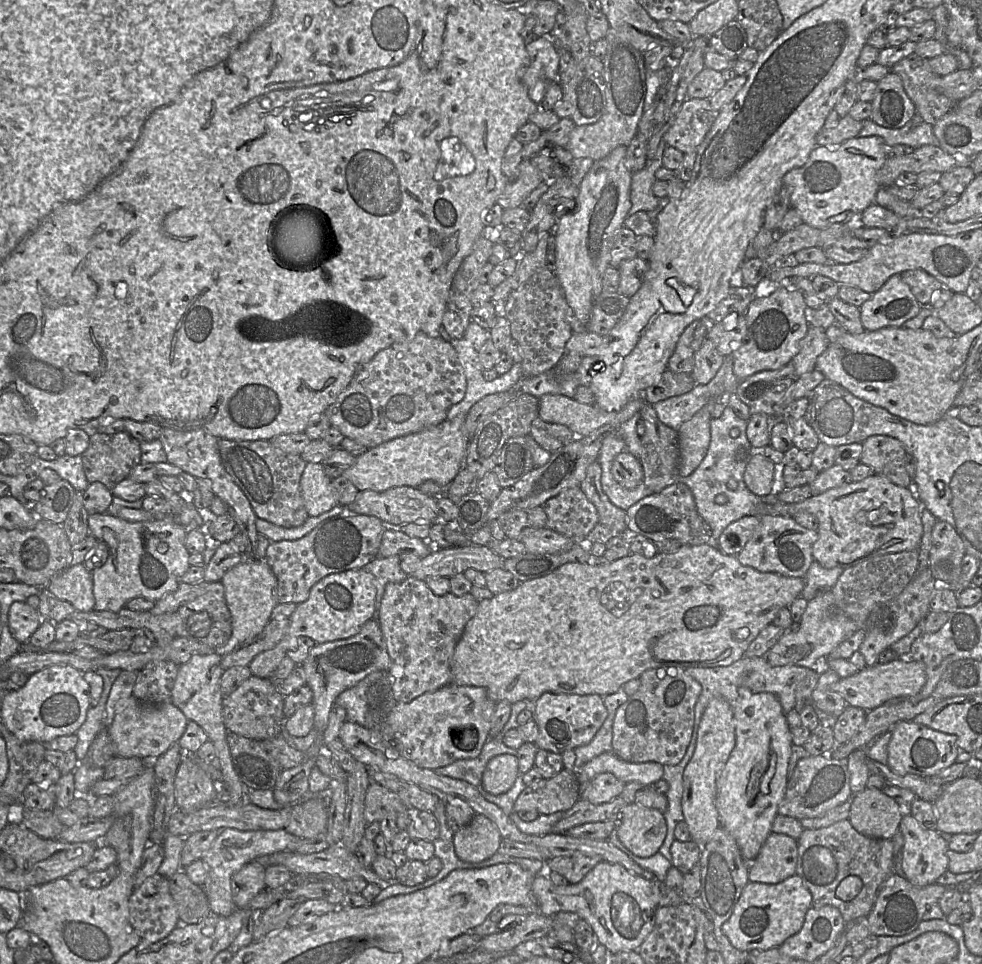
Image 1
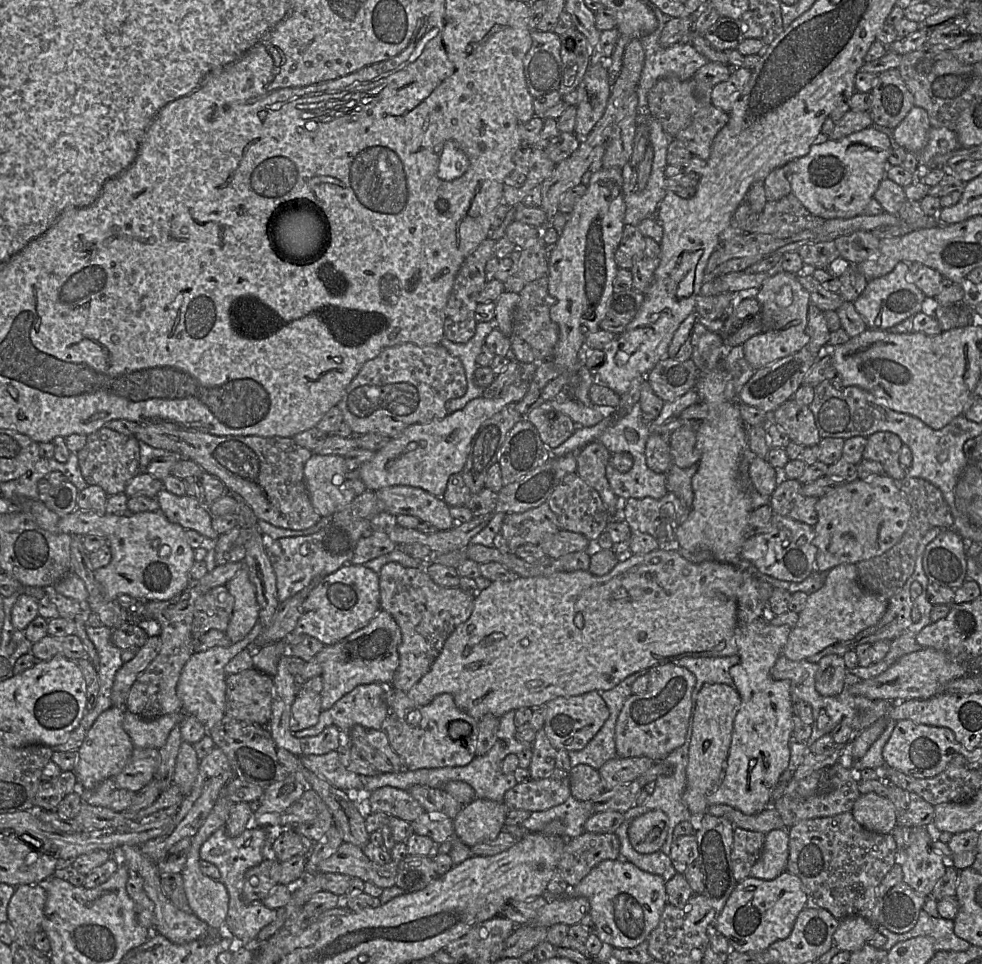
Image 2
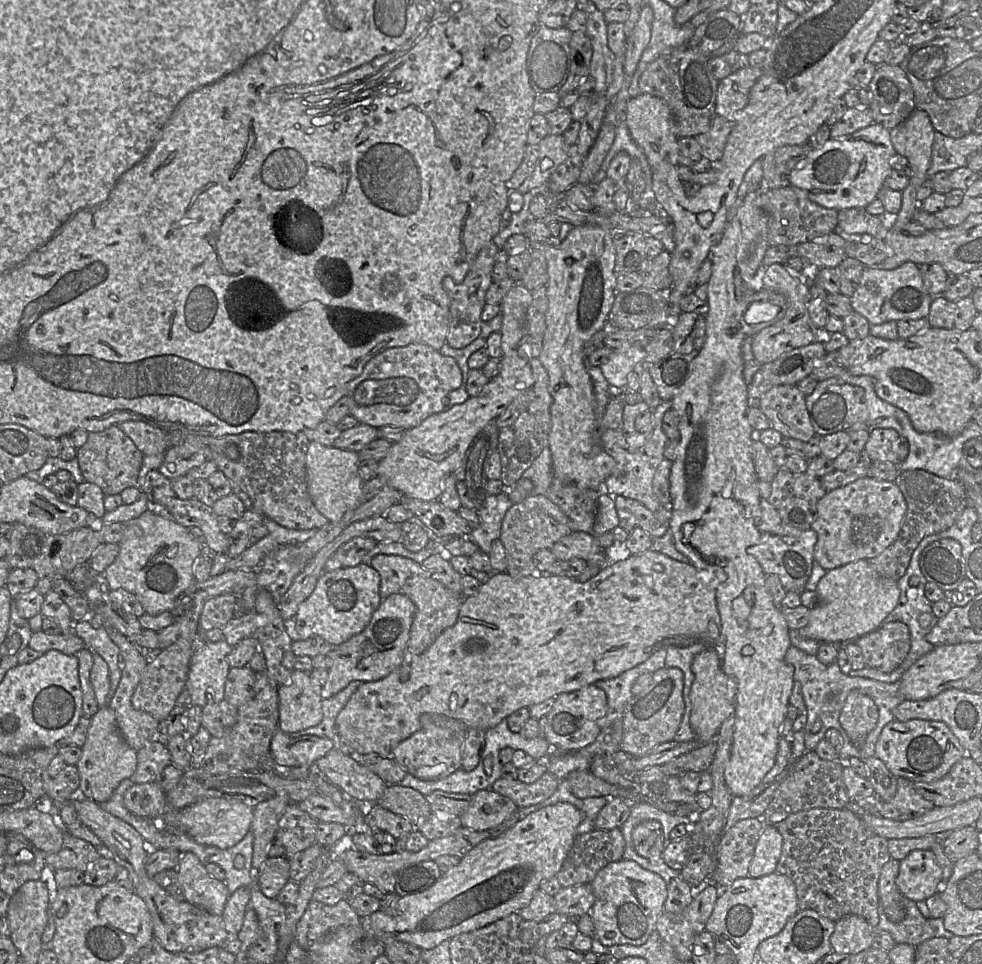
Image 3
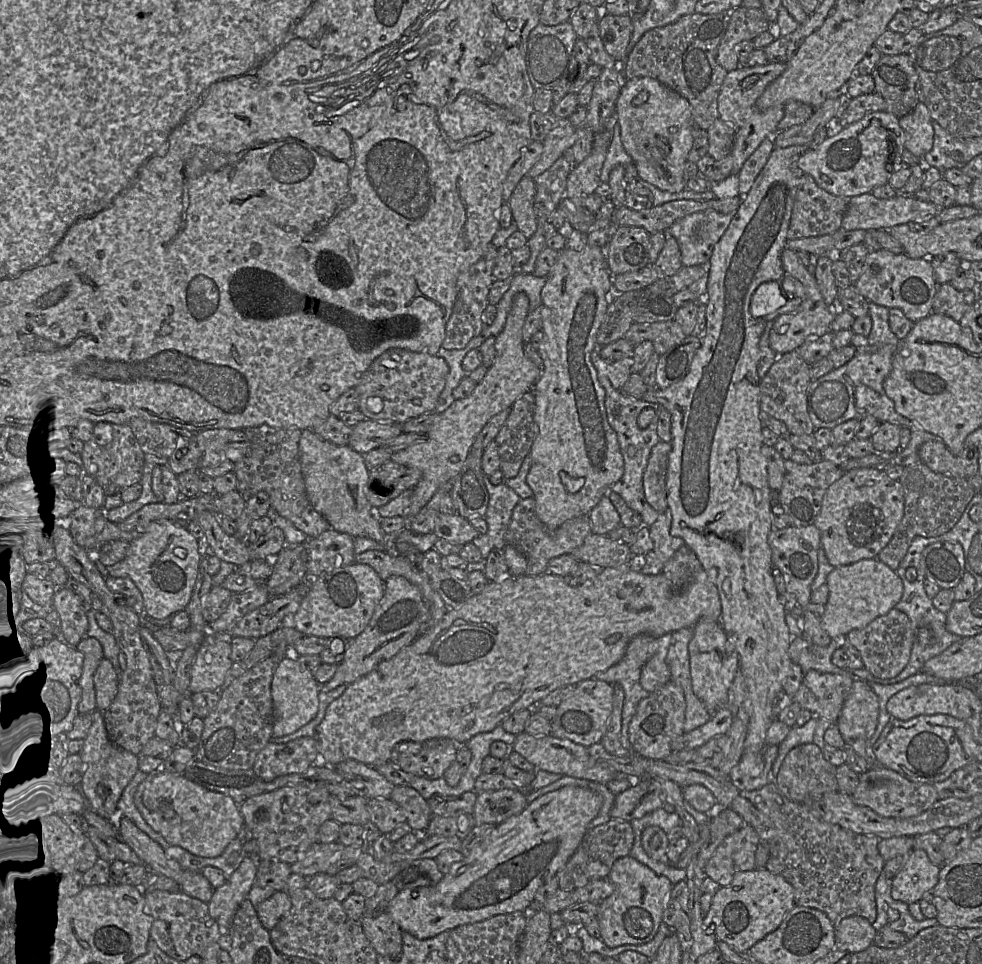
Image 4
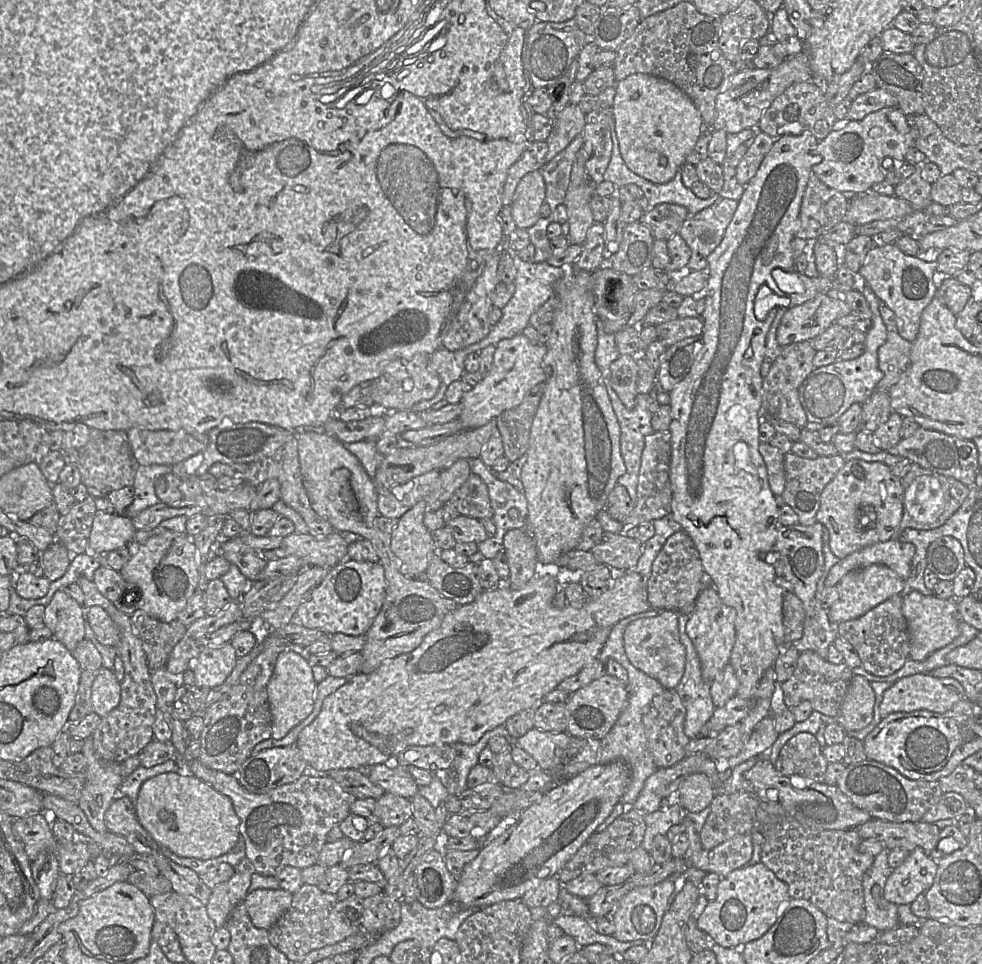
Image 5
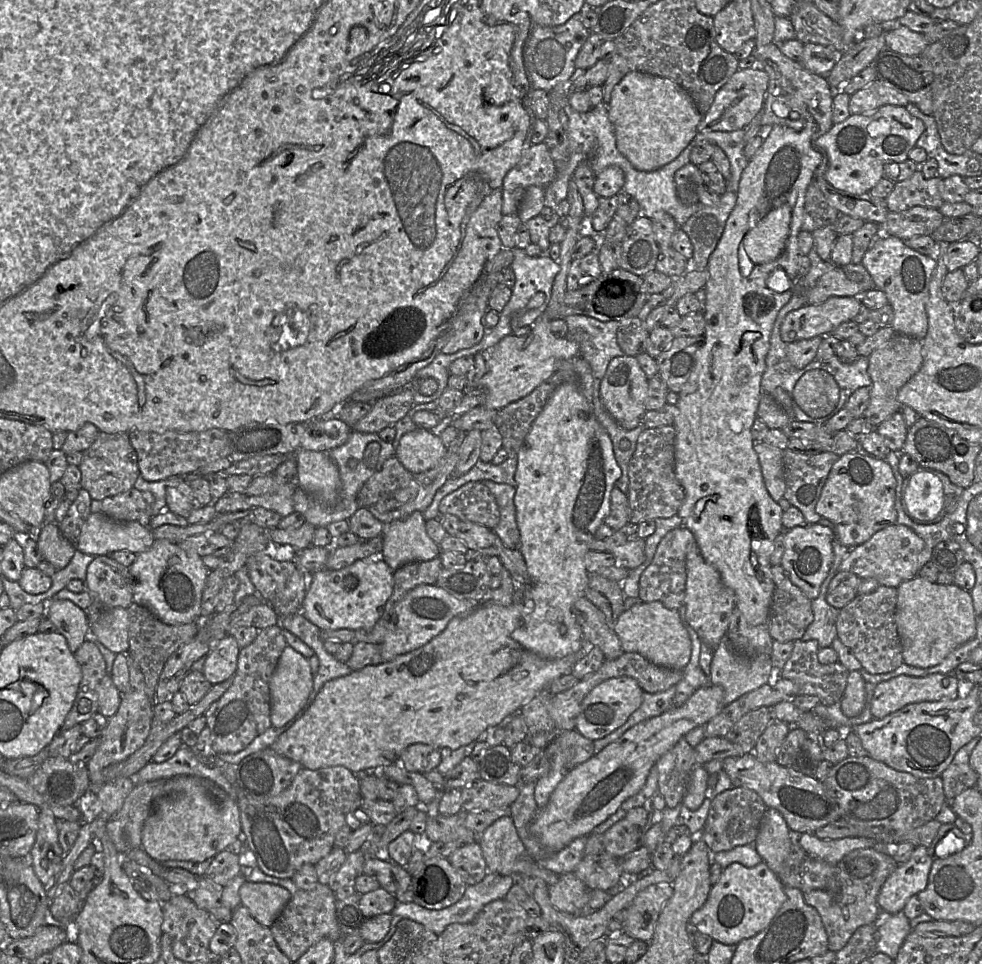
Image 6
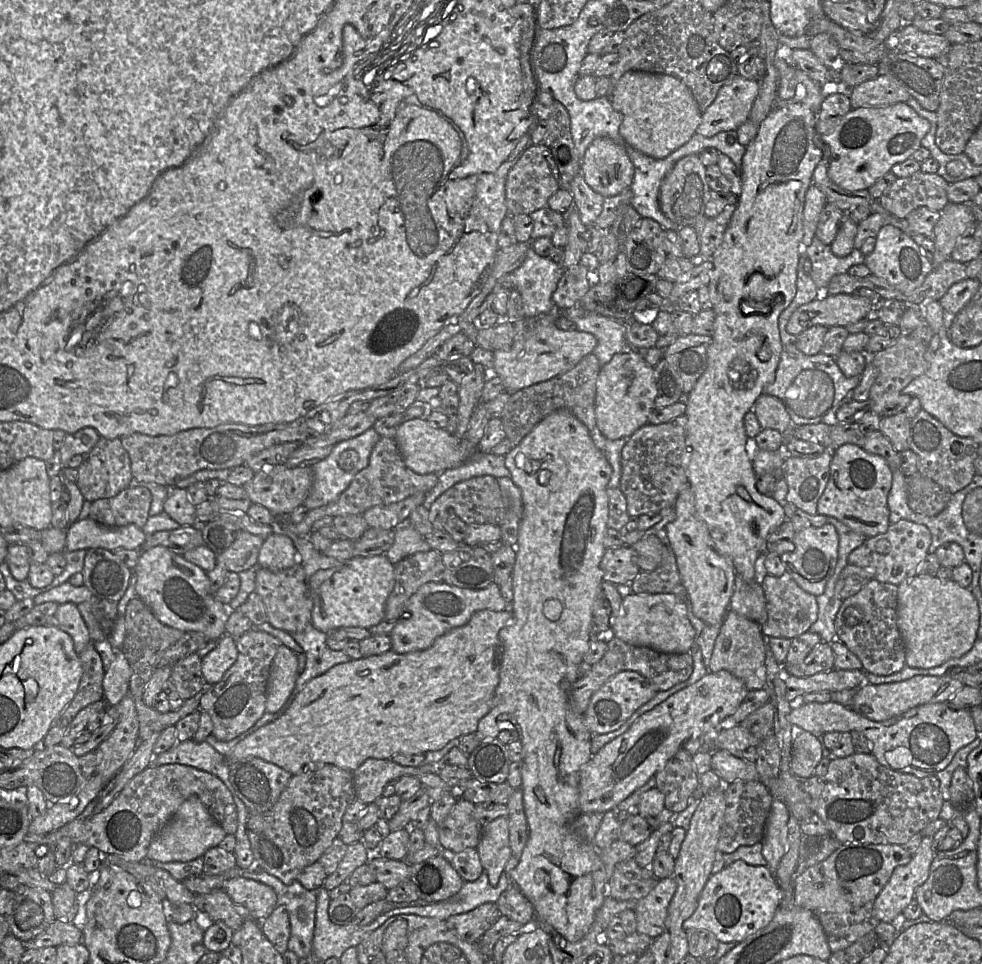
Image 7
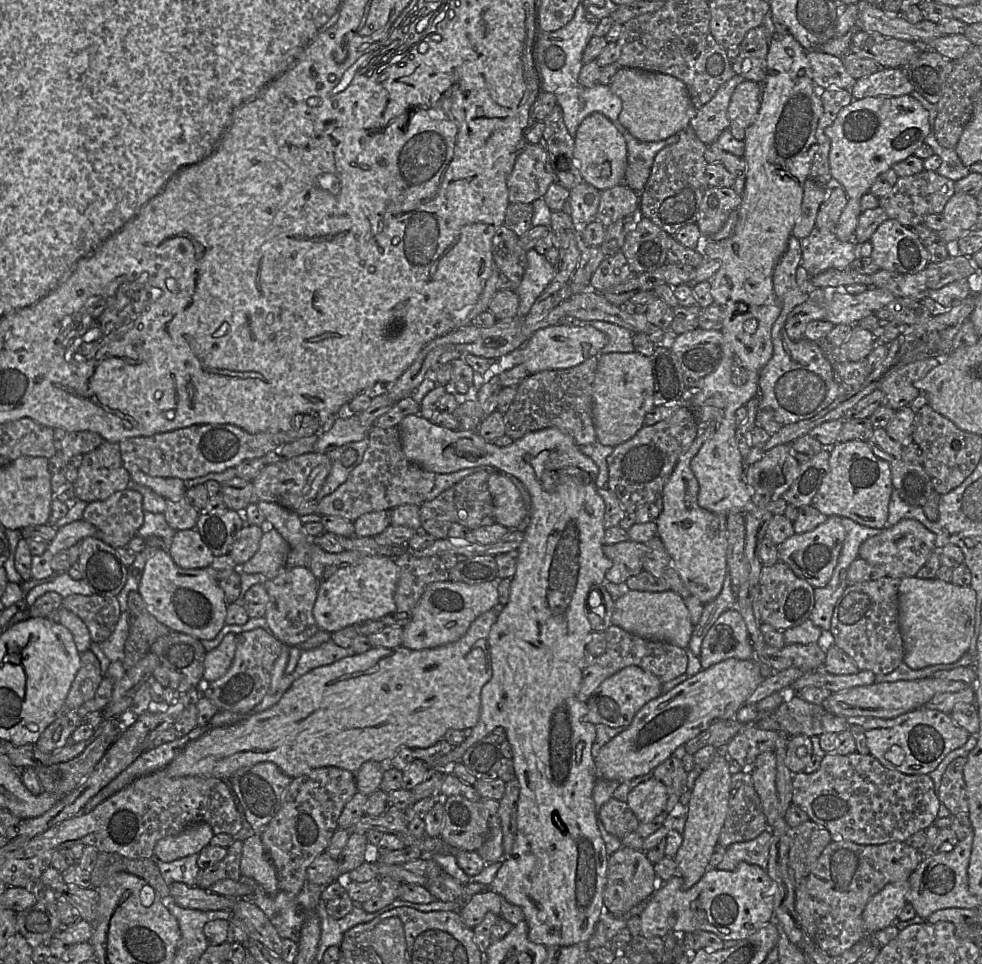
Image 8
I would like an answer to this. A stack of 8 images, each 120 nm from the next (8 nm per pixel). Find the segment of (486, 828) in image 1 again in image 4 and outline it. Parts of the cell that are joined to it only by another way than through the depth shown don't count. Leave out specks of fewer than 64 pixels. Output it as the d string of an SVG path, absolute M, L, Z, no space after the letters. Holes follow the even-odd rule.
M501 789L478 793L472 816L476 826L499 825L528 805L526 795L517 790Z

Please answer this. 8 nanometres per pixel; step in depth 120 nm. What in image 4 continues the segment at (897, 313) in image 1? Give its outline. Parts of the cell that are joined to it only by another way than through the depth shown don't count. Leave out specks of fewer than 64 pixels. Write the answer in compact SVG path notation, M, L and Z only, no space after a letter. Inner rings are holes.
M887 250L871 251L868 254L863 271L855 285L868 302L888 309L900 309L913 323L932 312L933 300L938 288L930 259L913 259L905 253L894 254Z

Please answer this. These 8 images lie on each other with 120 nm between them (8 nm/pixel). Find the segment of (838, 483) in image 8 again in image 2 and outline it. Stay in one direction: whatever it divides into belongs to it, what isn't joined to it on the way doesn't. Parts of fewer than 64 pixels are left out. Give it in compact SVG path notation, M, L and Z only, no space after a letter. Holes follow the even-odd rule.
M886 474L857 479L819 498L813 544L817 548L815 571L827 573L841 564L857 564L885 553L905 533L911 515L910 505L899 483Z

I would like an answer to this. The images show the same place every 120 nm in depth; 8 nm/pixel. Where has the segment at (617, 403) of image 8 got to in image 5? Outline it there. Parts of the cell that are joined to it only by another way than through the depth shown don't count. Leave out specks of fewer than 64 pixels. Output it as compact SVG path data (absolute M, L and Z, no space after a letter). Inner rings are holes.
M620 355L610 364L611 387L627 409L635 406L637 396L636 379L638 366L637 356Z

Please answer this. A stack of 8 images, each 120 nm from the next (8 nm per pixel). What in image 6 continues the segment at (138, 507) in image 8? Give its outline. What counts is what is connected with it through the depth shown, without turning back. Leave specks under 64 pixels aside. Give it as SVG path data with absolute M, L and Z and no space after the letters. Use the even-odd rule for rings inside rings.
M131 488L118 495L104 498L101 501L101 512L115 521L136 521L148 527L153 502L151 492Z

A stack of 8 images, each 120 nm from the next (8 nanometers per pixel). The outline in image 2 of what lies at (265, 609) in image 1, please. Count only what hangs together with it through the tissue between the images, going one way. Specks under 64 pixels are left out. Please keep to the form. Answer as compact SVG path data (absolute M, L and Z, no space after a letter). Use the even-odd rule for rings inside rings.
M246 566L225 586L234 598L233 613L225 633L232 643L237 643L245 638L258 622L259 606Z

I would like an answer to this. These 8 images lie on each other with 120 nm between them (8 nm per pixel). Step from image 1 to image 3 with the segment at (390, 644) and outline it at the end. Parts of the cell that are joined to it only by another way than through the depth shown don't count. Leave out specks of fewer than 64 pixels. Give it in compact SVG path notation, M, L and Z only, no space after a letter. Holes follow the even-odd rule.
M378 554L372 558L369 565L376 569L380 575L382 600L392 594L403 594L415 605L410 637L406 645L403 663L400 666L400 680L405 682L410 676L412 658L427 650L445 629L456 623L464 597L433 579L430 572L411 559L399 555Z

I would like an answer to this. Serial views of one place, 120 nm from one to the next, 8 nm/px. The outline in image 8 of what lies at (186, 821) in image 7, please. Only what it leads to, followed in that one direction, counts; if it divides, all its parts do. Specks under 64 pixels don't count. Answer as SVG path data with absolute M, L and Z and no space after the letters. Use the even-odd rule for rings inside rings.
M206 822L194 823L176 836L160 839L153 854L162 862L172 862L199 852L209 845L214 836L211 826Z

